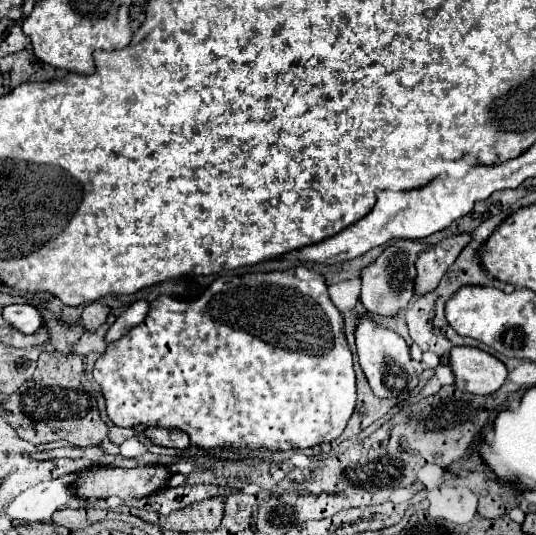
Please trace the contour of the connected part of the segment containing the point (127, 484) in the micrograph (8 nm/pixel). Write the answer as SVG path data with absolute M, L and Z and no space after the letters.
M101 467L99 471L83 471L75 483L73 491L81 499L107 499L107 497L147 497L165 487L171 471L167 467Z

